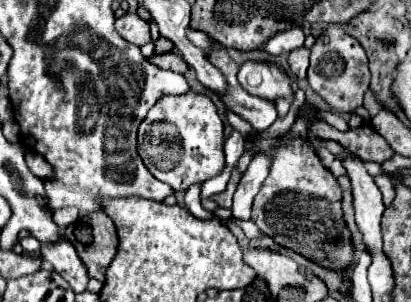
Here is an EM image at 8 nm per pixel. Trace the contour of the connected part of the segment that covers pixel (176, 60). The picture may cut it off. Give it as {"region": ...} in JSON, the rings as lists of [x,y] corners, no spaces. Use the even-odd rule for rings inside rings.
{"region":[[[164,53],[164,55],[152,55],[148,57],[148,61],[160,69],[168,69],[168,71],[174,71],[174,73],[186,73],[188,71],[188,65],[182,57],[174,55],[174,53]]]}

